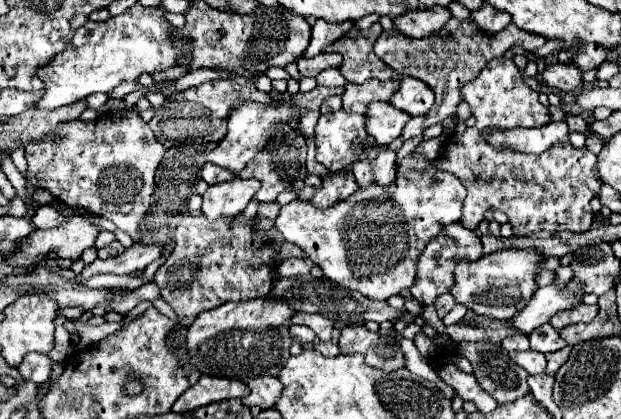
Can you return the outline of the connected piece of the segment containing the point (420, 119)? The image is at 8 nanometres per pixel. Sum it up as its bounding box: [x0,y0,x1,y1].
[375,24,547,142]

